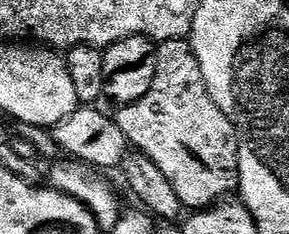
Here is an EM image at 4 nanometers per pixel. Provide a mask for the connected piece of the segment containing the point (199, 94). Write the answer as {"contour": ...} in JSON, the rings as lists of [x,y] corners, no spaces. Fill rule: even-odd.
{"contour":[[[188,39],[157,44],[155,82],[143,98],[116,109],[115,119],[126,141],[142,152],[171,182],[185,210],[220,204],[239,188],[239,138],[231,118],[215,106]]]}

